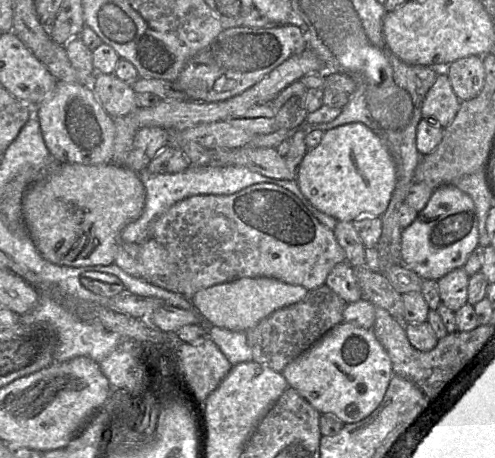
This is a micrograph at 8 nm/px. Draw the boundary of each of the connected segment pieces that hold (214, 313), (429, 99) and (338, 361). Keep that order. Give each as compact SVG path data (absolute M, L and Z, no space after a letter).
M240 278L199 290L190 299L193 308L210 326L246 332L274 311L303 300L308 290L274 278Z
M439 73L422 103L422 116L425 119L435 118L442 128L446 128L453 122L460 104L447 74Z
M341 322L281 372L294 389L320 414L334 414L344 424L359 422L382 402L393 376L392 362L372 329Z

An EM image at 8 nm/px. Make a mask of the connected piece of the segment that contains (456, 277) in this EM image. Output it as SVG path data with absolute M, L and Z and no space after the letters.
M459 267L437 280L441 302L453 312L468 303L469 278L465 269Z

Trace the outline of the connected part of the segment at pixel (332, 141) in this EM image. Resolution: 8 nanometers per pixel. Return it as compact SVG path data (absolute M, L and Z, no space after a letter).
M362 123L327 130L320 143L309 149L299 164L295 180L302 194L322 213L337 221L381 217L396 184L395 163L380 138Z

